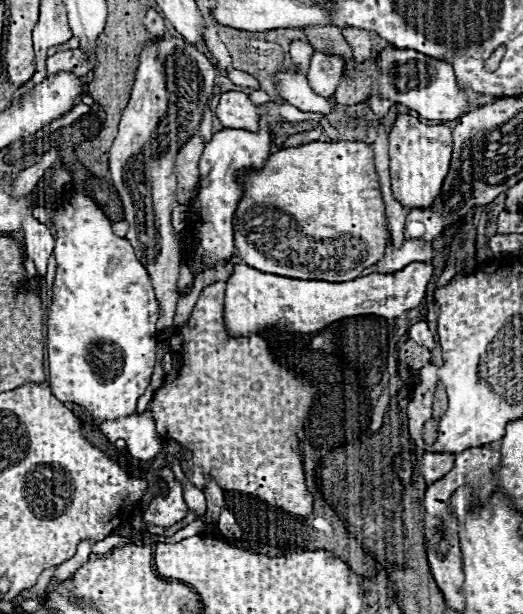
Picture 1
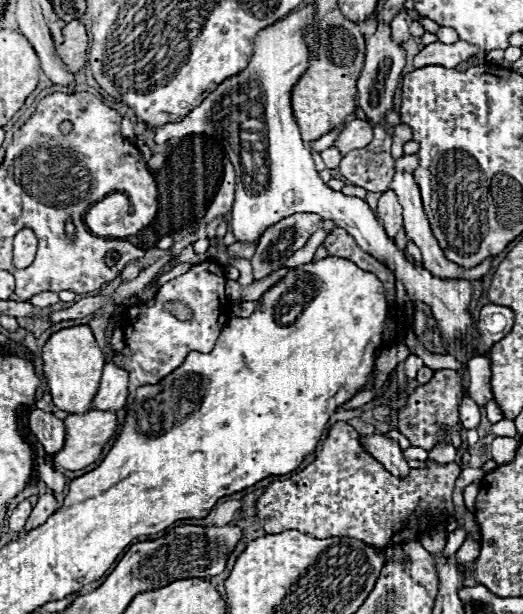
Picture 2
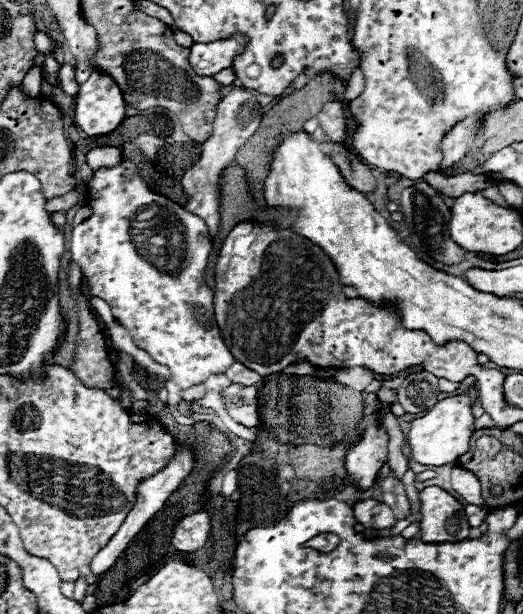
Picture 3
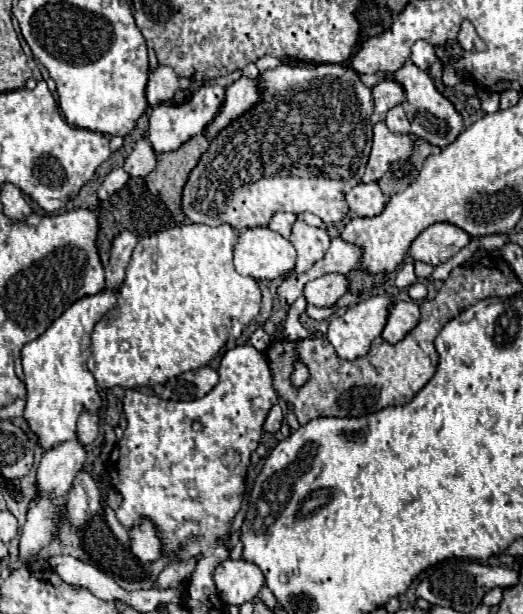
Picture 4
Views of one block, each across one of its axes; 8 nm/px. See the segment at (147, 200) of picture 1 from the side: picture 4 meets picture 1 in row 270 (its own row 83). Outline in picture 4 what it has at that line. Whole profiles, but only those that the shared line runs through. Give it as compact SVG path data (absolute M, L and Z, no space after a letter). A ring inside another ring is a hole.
M158 66L154 72L150 72L146 98L150 106L170 102L178 90L178 76L170 66Z

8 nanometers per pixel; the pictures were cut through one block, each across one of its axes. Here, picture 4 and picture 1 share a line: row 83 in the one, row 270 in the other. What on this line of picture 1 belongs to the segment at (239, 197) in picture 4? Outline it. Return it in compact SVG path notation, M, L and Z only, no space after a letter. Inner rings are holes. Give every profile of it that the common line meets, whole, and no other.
M310 142L300 148L286 148L276 154L270 154L264 168L244 174L242 184L244 184L244 196L242 196L236 216L234 216L236 250L238 250L238 256L242 262L246 262L248 266L252 266L260 272L272 272L278 276L292 276L292 278L300 278L300 280L328 280L328 282L354 280L364 268L376 264L384 256L386 246L390 244L386 204L382 202L378 174L374 168L374 152L372 152L370 144L364 144L364 142Z

